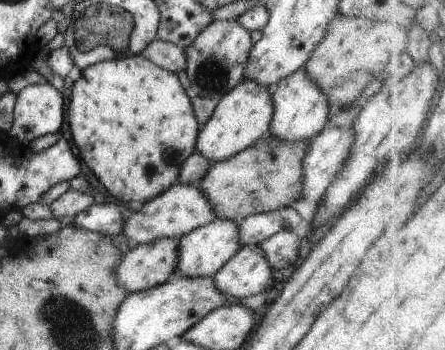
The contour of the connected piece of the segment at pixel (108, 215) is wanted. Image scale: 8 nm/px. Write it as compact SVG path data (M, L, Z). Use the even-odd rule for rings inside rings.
M93 202L87 209L75 214L73 219L75 225L103 233L103 235L119 235L125 227L125 210L115 203L96 203Z

